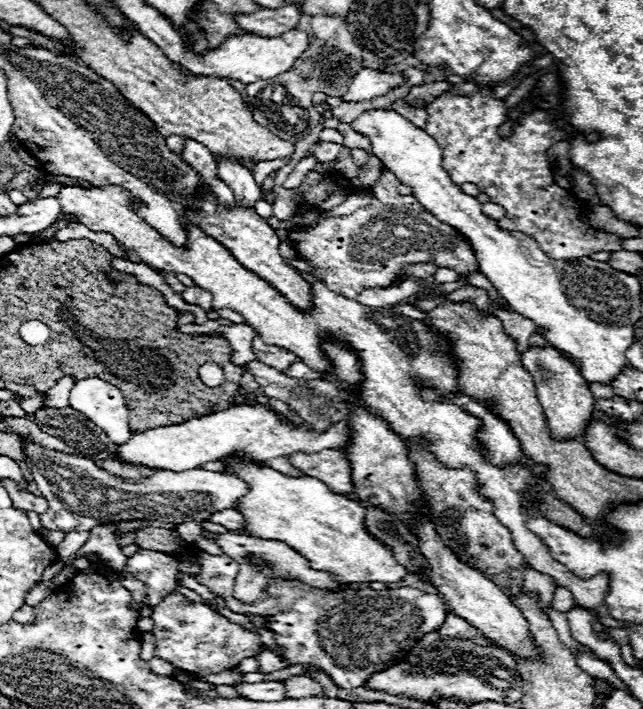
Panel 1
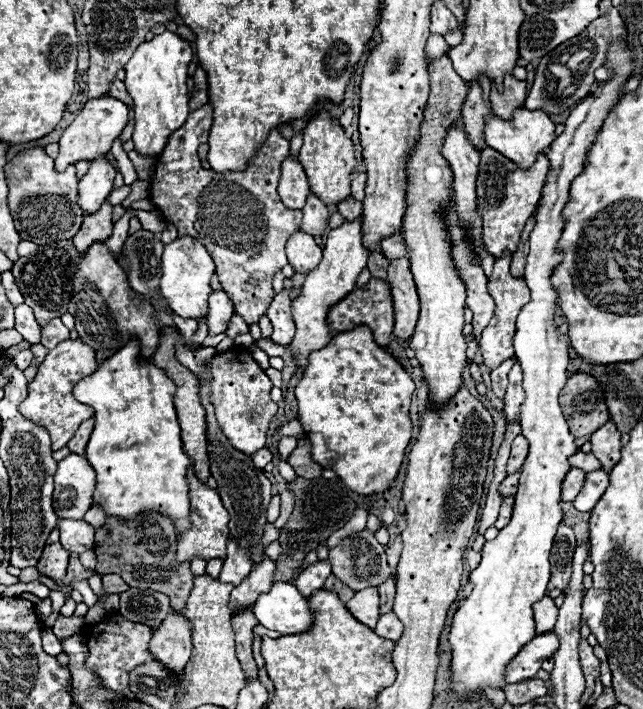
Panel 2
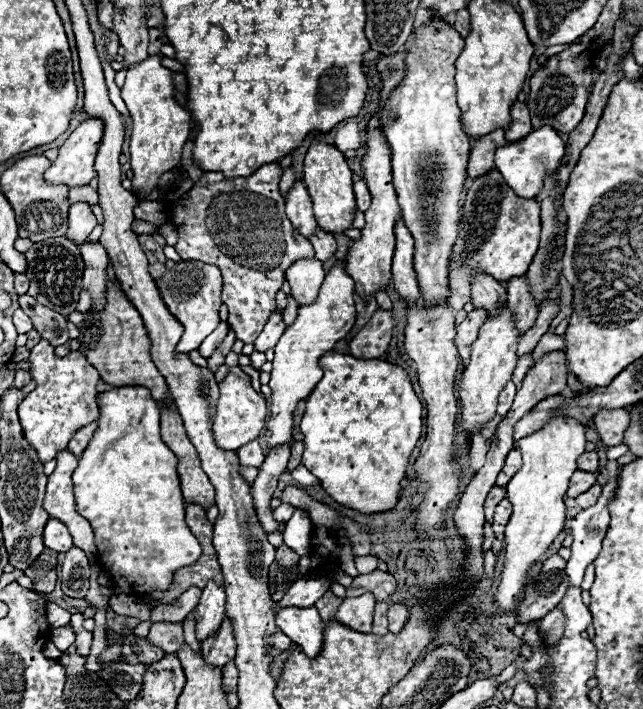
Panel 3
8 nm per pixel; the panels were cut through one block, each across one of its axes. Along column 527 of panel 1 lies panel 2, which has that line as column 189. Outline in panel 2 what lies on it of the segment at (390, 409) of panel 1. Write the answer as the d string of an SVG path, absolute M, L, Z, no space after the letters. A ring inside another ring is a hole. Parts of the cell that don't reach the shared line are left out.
M192 468L186 474L186 480L190 484L190 522L192 522L192 526L188 530L184 530L178 538L180 562L192 560L194 556L202 556L204 560L226 558L226 544L228 544L228 536L230 536L230 530L228 530L230 514L228 514L228 510L224 508L218 492L214 488L208 488L206 484L202 484L194 476Z

